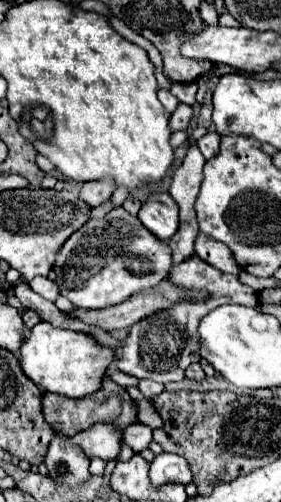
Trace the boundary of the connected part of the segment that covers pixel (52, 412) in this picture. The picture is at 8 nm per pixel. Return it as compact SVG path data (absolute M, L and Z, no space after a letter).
M103 378L103 384L97 392L81 398L81 400L71 400L59 394L45 394L43 400L43 416L45 422L63 436L75 436L77 432L83 432L87 428L91 428L93 424L113 424L119 432L125 430L125 426L137 422L137 406L131 400L131 396L127 394L125 388L117 386L111 378Z

